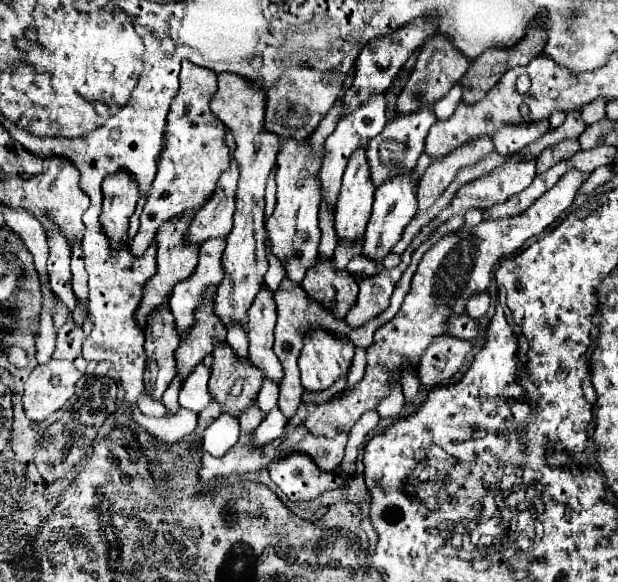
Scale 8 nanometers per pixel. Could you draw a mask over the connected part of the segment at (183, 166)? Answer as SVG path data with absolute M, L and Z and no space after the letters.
M182 60L180 88L172 100L168 112L168 124L164 134L164 148L158 158L158 174L152 182L148 200L140 216L140 230L130 242L130 252L142 256L152 244L156 230L170 218L180 216L184 210L198 210L214 194L216 182L230 164L230 150L224 142L226 126L210 110L210 98L216 90L216 74L208 68L200 68L190 60Z

